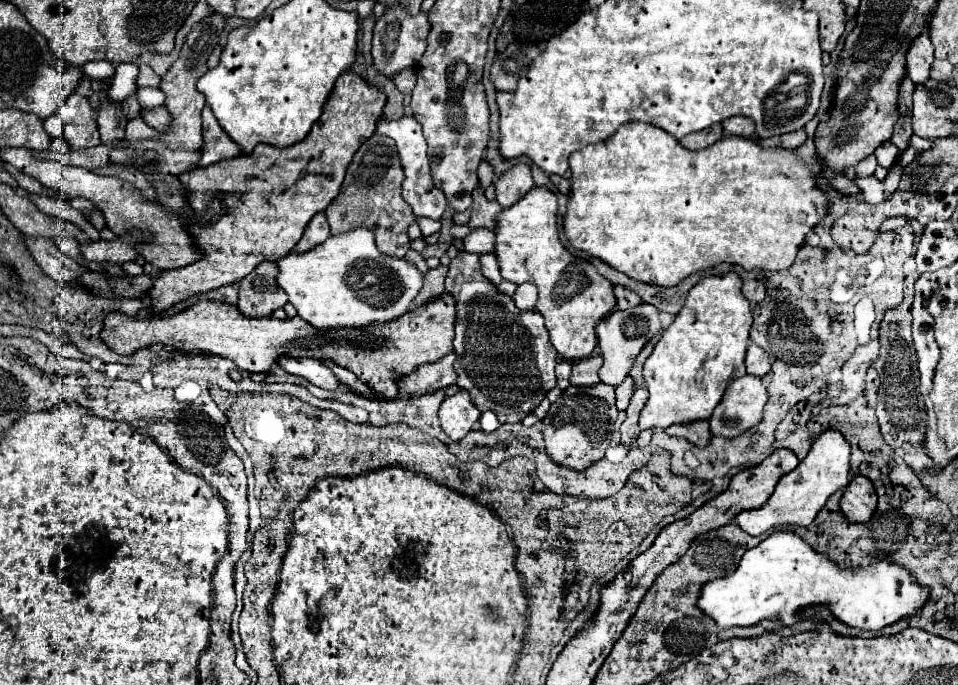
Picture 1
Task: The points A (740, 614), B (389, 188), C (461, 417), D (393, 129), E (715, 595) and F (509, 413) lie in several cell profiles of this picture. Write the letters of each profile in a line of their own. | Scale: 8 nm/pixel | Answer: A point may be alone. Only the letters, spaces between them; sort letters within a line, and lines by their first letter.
A E
B
C
D
F

